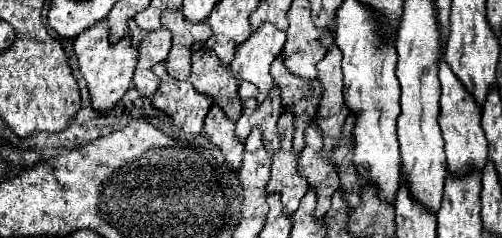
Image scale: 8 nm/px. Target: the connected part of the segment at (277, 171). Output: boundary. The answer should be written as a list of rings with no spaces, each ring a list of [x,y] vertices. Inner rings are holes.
[[[281,115],[279,123],[279,133],[281,133],[281,149],[273,155],[271,163],[271,179],[267,183],[267,193],[281,193],[281,205],[283,205],[283,215],[291,215],[297,211],[301,197],[307,193],[309,185],[305,179],[297,175],[297,157],[293,155],[291,141],[293,141],[293,115]]]

